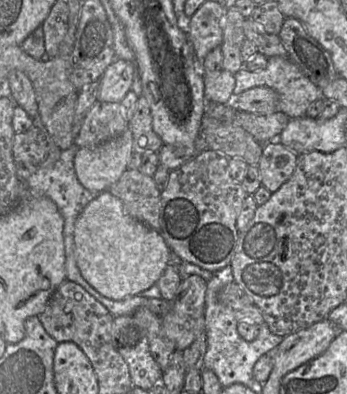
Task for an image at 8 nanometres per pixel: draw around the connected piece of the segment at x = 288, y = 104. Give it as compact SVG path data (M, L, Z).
M288 56L269 57L268 64L262 71L250 71L244 66L234 73L234 76L234 98L253 87L267 86L272 88L278 95L277 111L284 112L290 119L306 116L306 111L313 102L325 99L322 89L312 83Z

